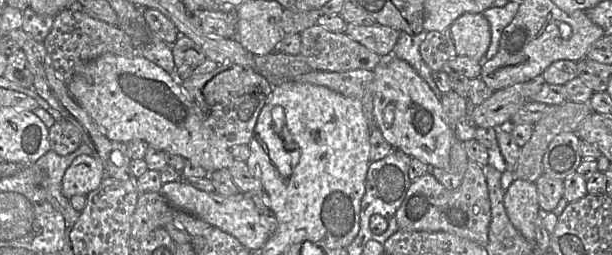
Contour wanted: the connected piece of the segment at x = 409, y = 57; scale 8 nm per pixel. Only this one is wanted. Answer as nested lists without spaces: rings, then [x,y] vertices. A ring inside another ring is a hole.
[[[424,29],[416,35],[400,31],[398,40],[392,50],[392,56],[410,64],[441,101],[443,94],[432,78],[432,70],[429,69],[420,54],[420,45],[426,38],[427,33]]]

